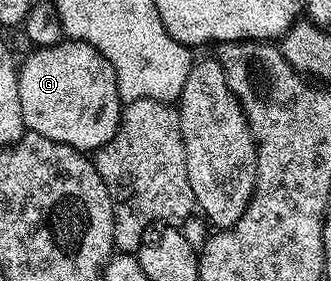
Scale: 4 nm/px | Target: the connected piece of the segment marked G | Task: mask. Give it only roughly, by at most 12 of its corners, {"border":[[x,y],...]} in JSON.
{"border":[[81,41],[18,69],[27,131],[93,153],[122,120],[116,73]]}

